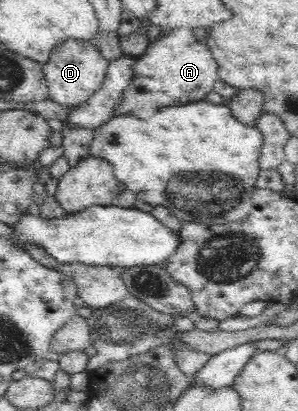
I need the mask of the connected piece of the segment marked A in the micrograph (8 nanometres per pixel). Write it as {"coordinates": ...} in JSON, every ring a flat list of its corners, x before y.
{"coordinates":[[192,28,166,30,136,58,130,88,124,90,122,102,114,108,114,117,128,115,140,120,150,119,162,108,205,101,218,78,218,63,206,40,196,39]]}

